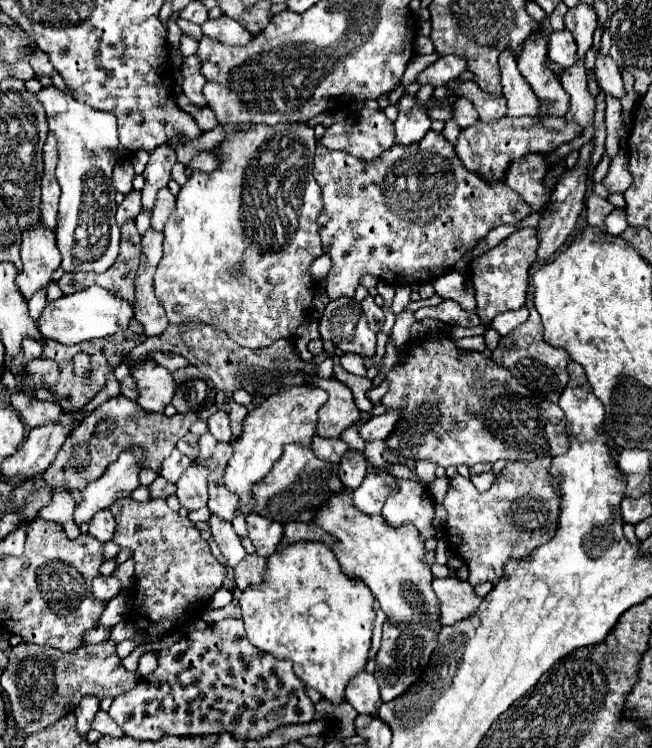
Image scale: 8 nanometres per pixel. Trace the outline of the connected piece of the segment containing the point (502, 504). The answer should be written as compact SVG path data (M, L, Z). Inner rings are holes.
M548 457L510 461L496 477L494 485L484 493L480 493L470 479L460 475L450 479L450 489L444 497L444 507L448 511L446 541L448 549L454 545L454 551L466 561L470 585L476 587L484 581L496 585L502 577L502 565L508 559L526 557L554 535L560 515L560 493L548 479L548 469Z

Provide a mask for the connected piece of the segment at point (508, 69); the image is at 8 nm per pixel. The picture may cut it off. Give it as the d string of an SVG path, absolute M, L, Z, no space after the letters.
M504 49L500 53L498 63L500 63L504 97L508 101L508 115L510 117L520 117L520 115L536 117L536 113L538 113L538 97L530 89L528 81L524 81L524 77L520 75L514 51Z

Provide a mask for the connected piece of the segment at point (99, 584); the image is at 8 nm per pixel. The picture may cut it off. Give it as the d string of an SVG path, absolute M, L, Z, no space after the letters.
M96 577L92 581L92 595L96 601L110 601L120 593L120 581L114 577Z

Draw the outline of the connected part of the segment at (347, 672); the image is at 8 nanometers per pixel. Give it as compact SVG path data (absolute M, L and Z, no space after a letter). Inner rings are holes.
M300 541L288 545L282 553L270 555L262 577L264 581L260 585L246 589L240 597L248 641L274 657L290 659L294 663L294 673L306 687L316 689L324 699L336 705L344 703L344 689L348 681L356 673L364 671L368 661L372 621L376 617L372 609L372 591L362 581L346 577L332 549L316 541Z

